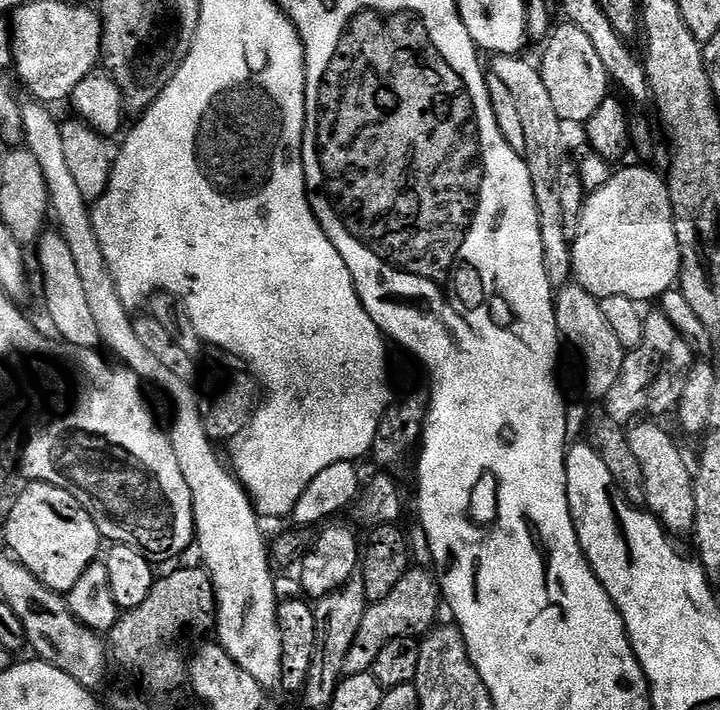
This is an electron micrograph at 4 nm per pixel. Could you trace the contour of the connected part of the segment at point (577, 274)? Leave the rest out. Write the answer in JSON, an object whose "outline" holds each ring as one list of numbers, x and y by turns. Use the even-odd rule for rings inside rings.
{"outline":[[623,168,613,171,602,190,587,193,578,234,572,241,572,275,577,285,599,301,621,296,656,302,664,292,675,289,680,279,670,194,661,173]]}

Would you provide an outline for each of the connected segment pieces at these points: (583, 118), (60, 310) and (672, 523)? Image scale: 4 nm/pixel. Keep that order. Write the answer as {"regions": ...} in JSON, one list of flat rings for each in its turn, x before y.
{"regions":[[[567,22,557,23,548,33,542,47,544,57,538,60,540,77,542,82,546,82,546,90,550,94,550,99,554,101,554,110,558,110,558,118,569,125,572,123,583,126,590,118,590,114,594,114,594,110,598,110,598,106,602,106,602,102,610,95,610,81,606,74,606,66,602,66,602,58,598,58,598,53,594,51,594,45,587,34,579,26]],[[52,230,40,237,40,272,44,275,44,300,48,303,48,316,56,327,56,332,72,344,73,349,96,348,101,343,98,322,94,322,94,313,90,310,90,298,86,298,86,286,82,286,82,278,78,274,78,266,74,263,74,254,70,254,70,246,59,231]],[[644,422,641,428,631,429,628,432,630,450,638,454,640,465,644,471,644,494,646,504,657,517,662,518,667,531,672,534,695,529,696,511,694,510,694,494,692,481,694,477,686,470,685,463,679,453,681,445,676,442,664,428,659,428,659,423]]]}

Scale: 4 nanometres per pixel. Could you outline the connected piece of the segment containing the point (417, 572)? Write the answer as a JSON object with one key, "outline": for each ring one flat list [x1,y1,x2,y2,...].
{"outline":[[409,567,406,574,398,581,398,586,382,598,382,602,368,605,362,618,362,626,358,626,358,634,350,646,350,654,346,654,344,676,353,676,372,671,378,654,386,647,386,642,394,642,394,638,403,636,423,637,432,631,437,623,436,615,442,612,442,593,437,577,432,577,424,568]]}

